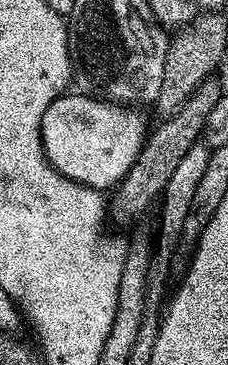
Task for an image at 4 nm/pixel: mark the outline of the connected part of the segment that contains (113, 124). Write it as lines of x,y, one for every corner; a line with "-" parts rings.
63,94
44,110
42,149
46,161
63,176
89,188
110,190
128,174
138,160
148,135
141,111
102,101
95,96

